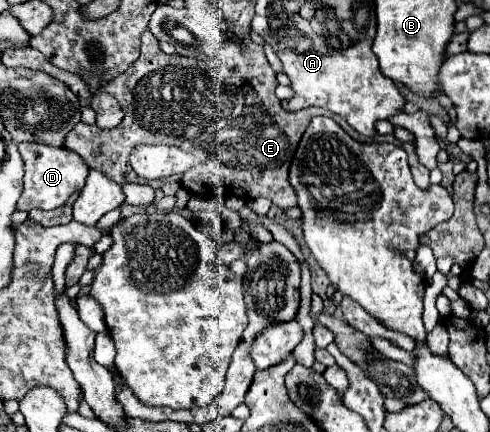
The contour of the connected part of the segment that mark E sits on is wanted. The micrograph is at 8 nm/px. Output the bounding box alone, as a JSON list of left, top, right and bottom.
[64,30,326,210]

